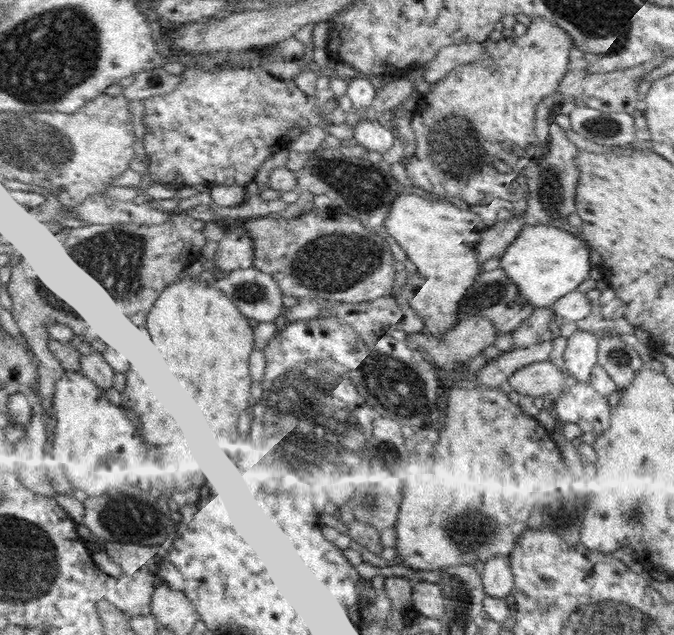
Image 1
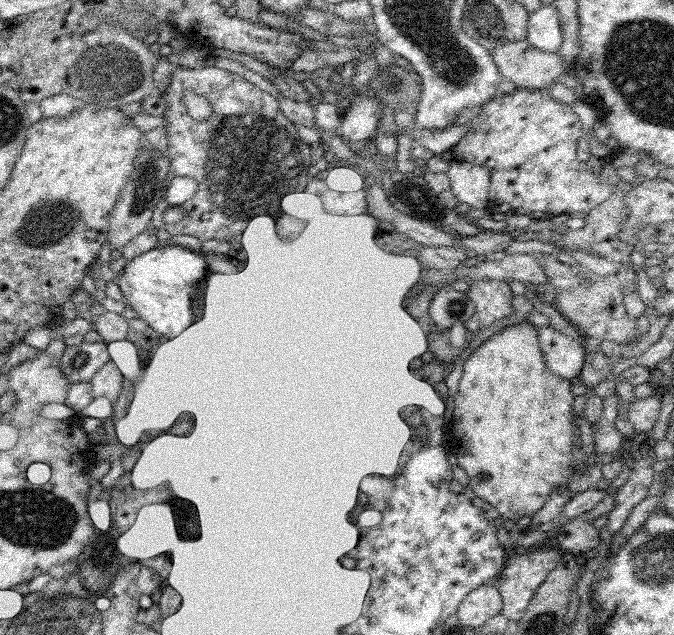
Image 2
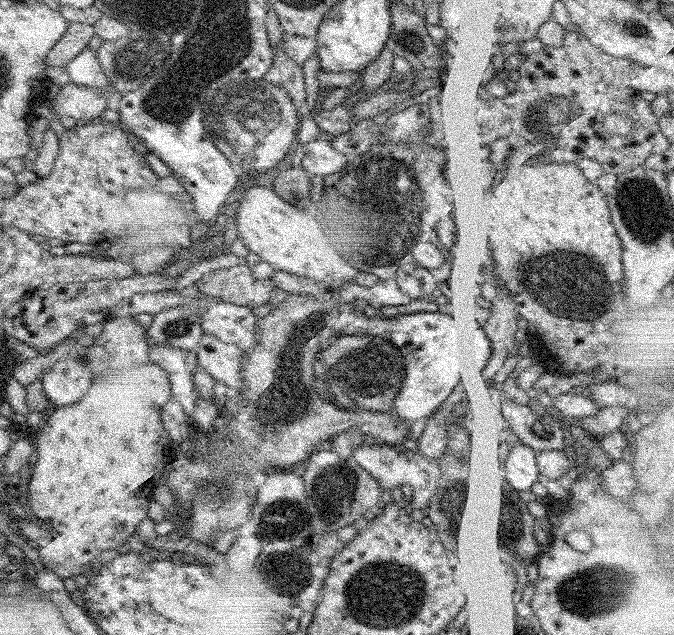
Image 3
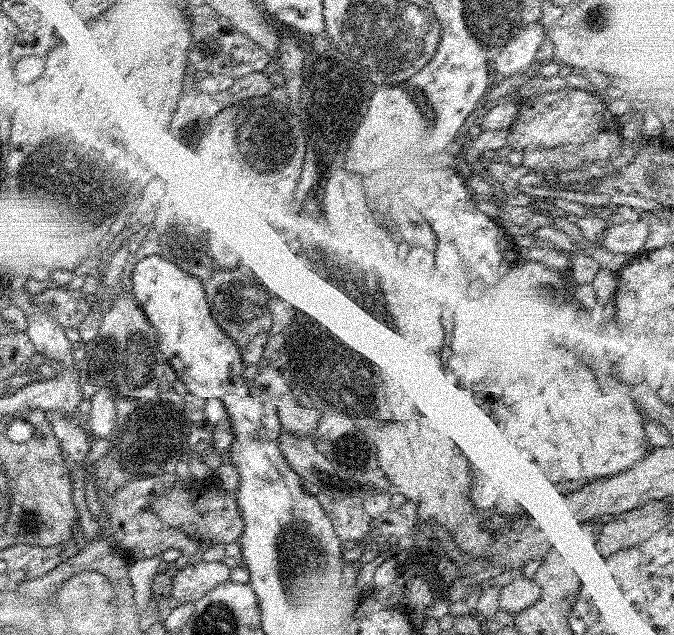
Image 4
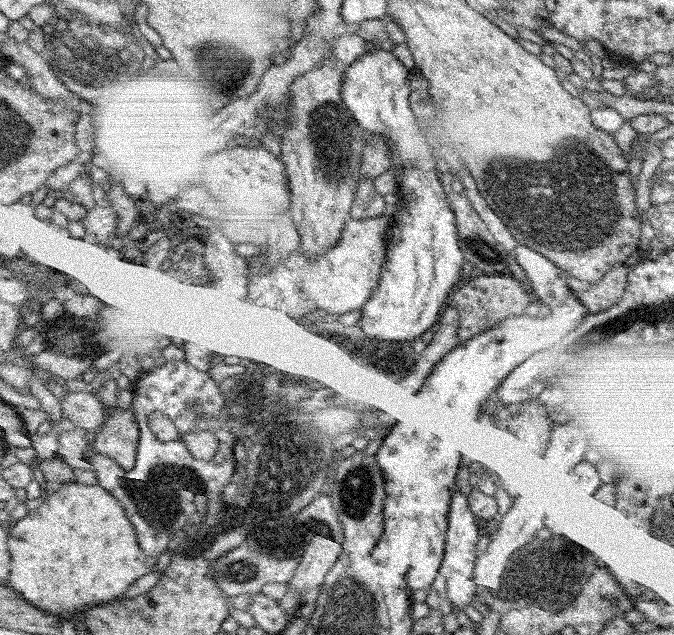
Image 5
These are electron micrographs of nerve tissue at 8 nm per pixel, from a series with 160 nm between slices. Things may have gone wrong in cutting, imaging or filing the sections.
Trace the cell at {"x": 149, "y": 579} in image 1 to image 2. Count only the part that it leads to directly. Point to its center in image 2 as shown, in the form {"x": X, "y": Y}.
{"x": 521, "y": 577}

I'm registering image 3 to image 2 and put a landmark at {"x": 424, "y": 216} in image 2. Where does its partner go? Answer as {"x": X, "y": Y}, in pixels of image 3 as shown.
{"x": 204, "y": 248}

